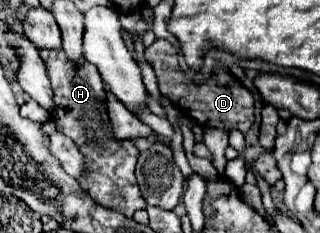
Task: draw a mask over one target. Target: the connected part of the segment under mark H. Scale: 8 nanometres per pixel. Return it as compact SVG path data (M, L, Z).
M43 49L39 53L45 61L47 75L55 93L55 111L51 113L51 119L57 131L71 137L73 143L79 147L79 153L87 159L87 175L83 175L83 179L77 179L79 185L101 207L121 211L123 215L133 217L133 211L145 207L135 179L135 163L139 151L131 141L119 143L115 139L105 105L107 87L97 67L87 63L85 59L79 59L79 63L71 63L63 49Z

